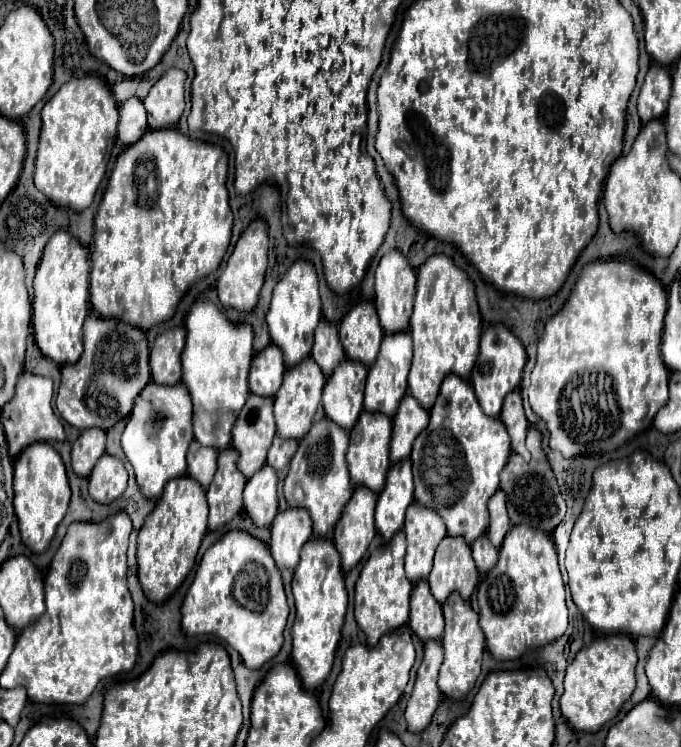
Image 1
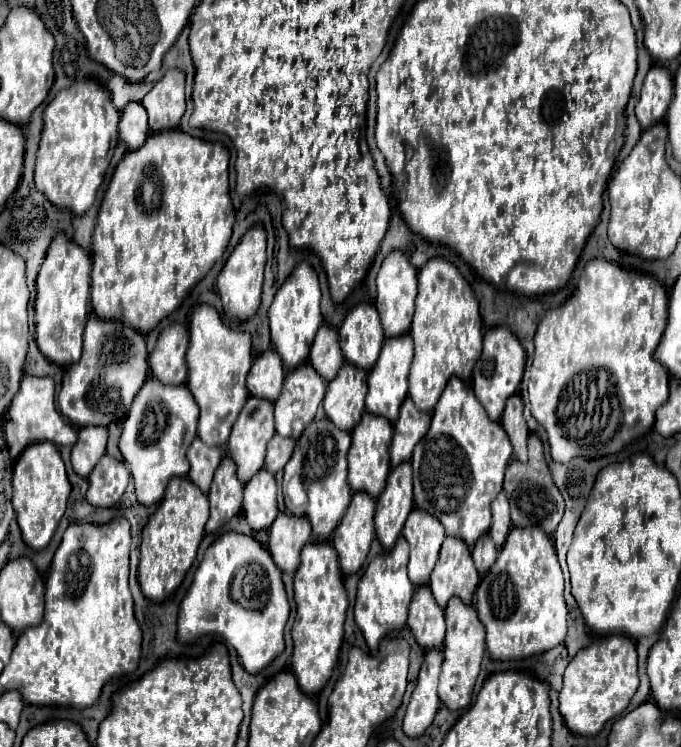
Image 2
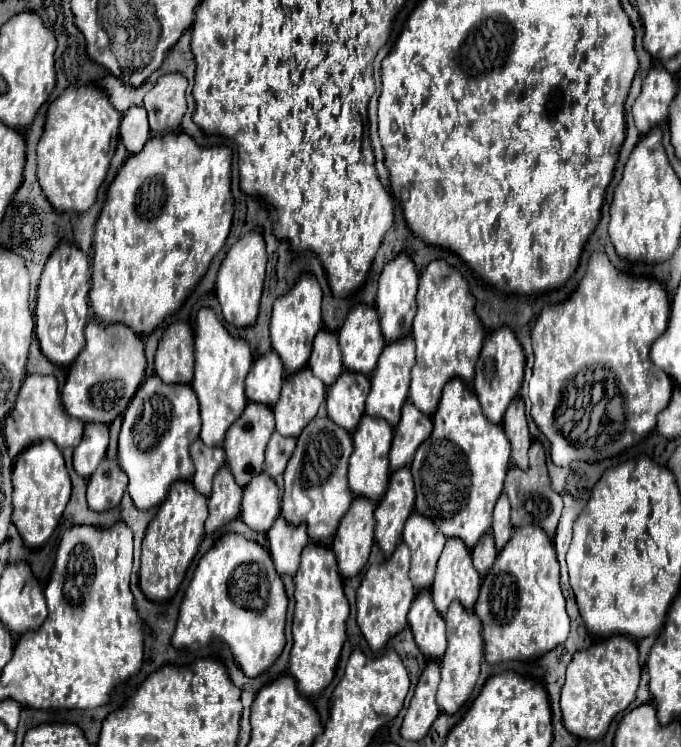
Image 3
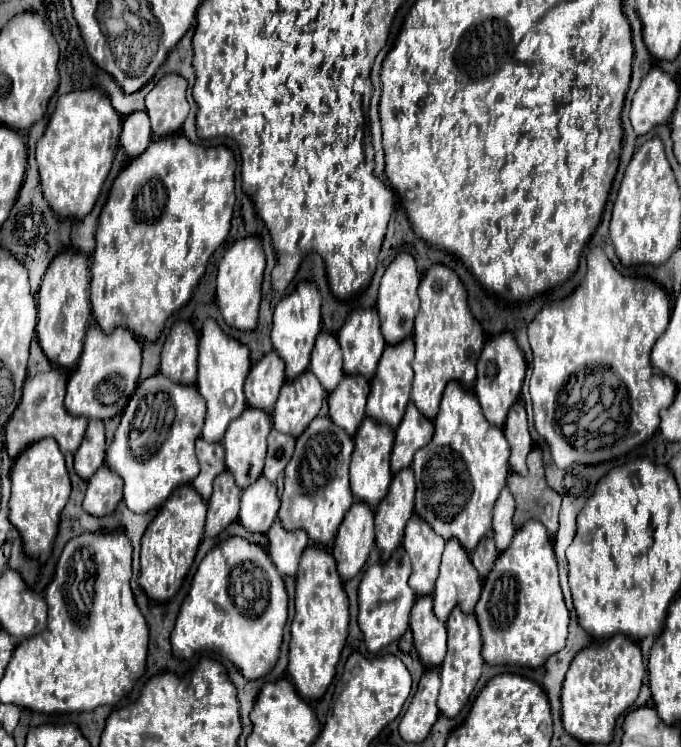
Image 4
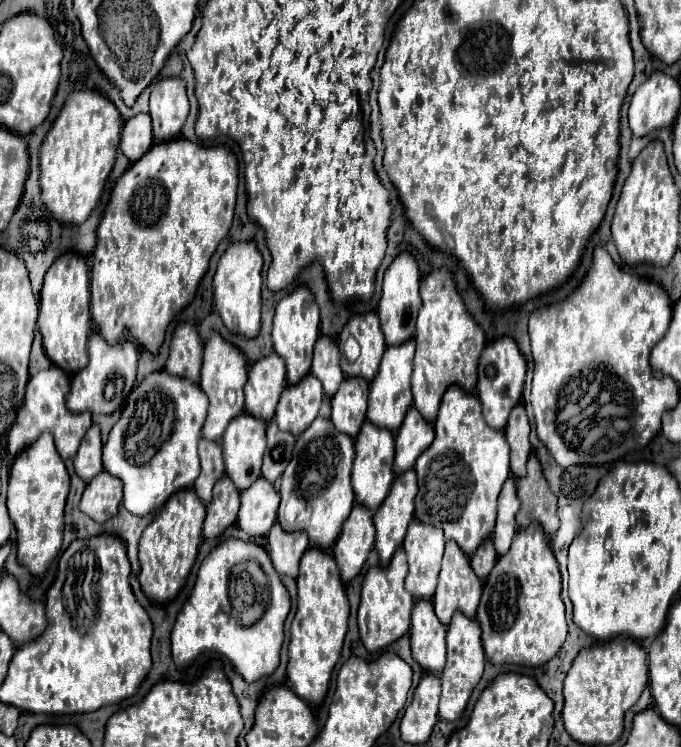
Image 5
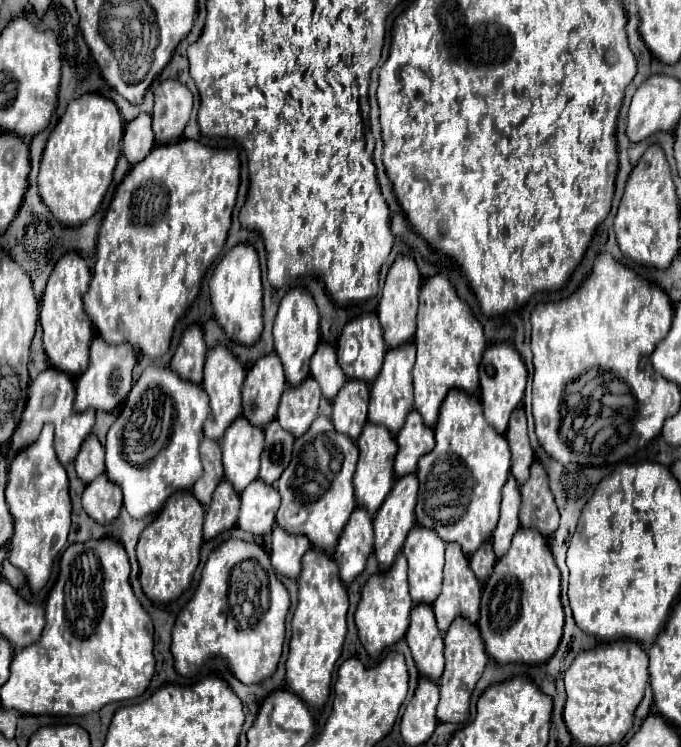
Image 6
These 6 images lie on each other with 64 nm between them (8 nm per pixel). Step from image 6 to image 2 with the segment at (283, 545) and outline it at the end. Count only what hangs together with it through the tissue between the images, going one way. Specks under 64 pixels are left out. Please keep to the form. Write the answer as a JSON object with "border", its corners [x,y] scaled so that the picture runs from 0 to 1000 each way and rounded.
{"border":[[[408,688],[396,704],[394,736],[411,766],[432,768],[441,758],[441,736],[455,723],[455,699],[423,688]]]}

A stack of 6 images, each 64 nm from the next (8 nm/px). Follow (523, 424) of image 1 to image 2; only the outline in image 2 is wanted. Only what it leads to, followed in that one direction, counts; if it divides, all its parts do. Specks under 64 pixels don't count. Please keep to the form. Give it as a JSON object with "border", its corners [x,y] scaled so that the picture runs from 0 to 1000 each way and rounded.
{"border":[[[761,527],[749,530],[734,568],[743,576],[743,581],[749,584],[749,592],[752,592],[752,600],[755,600],[752,613],[755,616],[767,616],[772,621],[772,616],[775,616],[775,610],[772,610],[772,589],[778,584],[778,576],[772,570],[767,549],[769,549],[767,533]]]}

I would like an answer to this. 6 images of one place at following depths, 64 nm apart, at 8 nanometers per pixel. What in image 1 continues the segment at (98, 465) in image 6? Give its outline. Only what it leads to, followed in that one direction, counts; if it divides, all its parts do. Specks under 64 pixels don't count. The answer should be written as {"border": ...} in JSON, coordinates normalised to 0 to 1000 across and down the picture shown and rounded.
{"border":[[[126,573],[117,578],[115,589],[106,594],[106,627],[115,637],[129,637],[153,608],[156,578],[150,573]]]}

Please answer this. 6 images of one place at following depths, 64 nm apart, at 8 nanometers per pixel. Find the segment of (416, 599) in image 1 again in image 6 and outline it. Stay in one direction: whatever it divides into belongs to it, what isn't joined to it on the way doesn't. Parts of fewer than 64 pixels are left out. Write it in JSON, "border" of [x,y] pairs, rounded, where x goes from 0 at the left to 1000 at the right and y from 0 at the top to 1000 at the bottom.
{"border":[[[614,809],[605,814],[596,859],[617,905],[643,913],[652,897],[652,857],[631,811]]]}

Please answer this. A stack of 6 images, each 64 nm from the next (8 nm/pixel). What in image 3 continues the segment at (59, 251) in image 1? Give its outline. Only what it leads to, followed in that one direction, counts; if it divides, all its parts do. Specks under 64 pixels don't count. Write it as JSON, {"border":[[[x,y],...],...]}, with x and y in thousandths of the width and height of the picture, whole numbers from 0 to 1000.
{"border":[[[88,324],[70,345],[56,380],[53,402],[53,450],[65,477],[91,493],[109,487],[123,466],[123,439],[129,431],[129,392],[132,391],[132,345],[109,327]]]}

